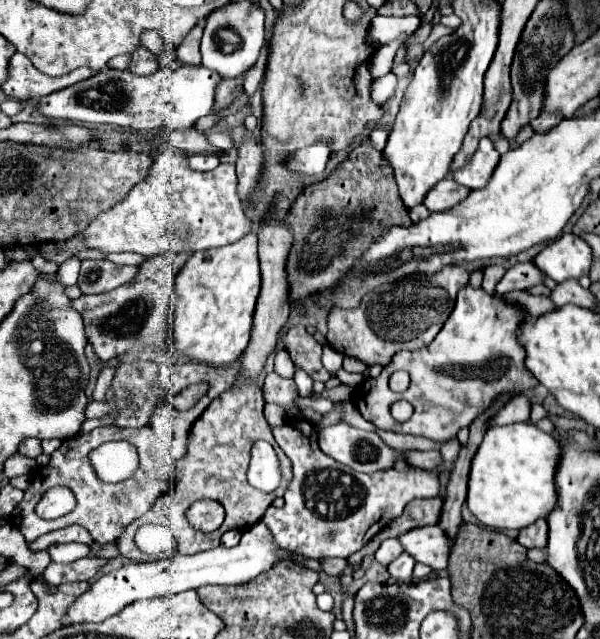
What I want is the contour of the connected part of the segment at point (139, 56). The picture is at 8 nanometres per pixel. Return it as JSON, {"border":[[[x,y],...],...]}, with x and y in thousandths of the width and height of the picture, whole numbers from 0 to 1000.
{"border":[[[232,74],[225,80],[225,86],[218,86],[218,99],[212,105],[212,111],[218,111],[222,117],[252,117],[262,111],[262,89],[242,77],[242,74]]]}

